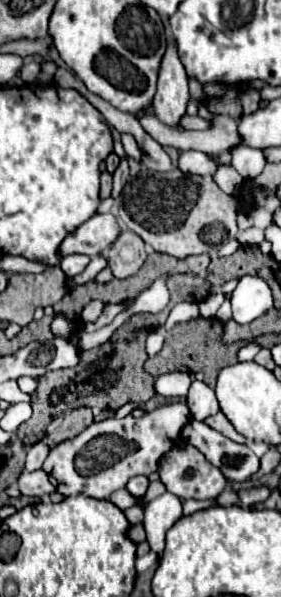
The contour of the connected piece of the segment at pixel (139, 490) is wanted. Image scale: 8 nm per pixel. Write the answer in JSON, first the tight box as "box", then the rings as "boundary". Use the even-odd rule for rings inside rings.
{"box":[127,477,149,499],"boundary":[[[133,477],[133,479],[129,479],[129,483],[127,483],[127,489],[129,489],[129,493],[131,495],[135,495],[135,497],[139,497],[139,499],[143,499],[143,495],[145,495],[145,491],[147,491],[147,485],[149,485],[149,481],[147,481],[147,477]]]}

